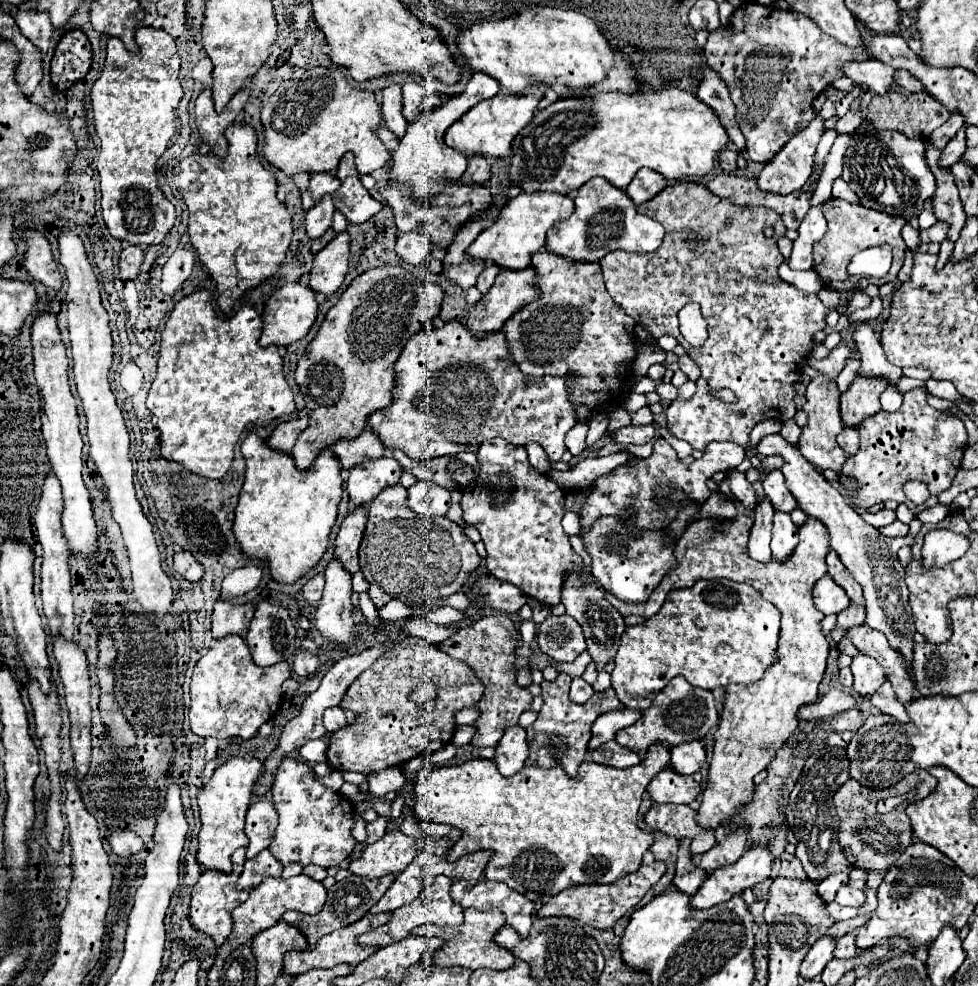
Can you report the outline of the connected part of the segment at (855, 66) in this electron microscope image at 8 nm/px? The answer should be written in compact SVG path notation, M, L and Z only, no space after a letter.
M878 60L848 62L848 64L844 64L842 70L848 78L854 80L854 84L866 84L876 94L886 94L892 88L892 84L896 82L894 68L880 64Z

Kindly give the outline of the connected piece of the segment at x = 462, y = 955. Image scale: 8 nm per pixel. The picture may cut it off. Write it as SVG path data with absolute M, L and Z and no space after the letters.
M474 908L464 910L464 924L450 928L450 926L434 926L434 936L444 936L446 944L432 956L436 966L464 966L470 970L476 968L492 968L492 970L508 970L514 966L514 956L506 948L500 948L494 942L494 934L506 924L504 914L498 908L490 908L488 912L476 912Z

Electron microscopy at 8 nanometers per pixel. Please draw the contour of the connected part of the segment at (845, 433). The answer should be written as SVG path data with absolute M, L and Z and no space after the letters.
M844 426L842 432L838 434L838 444L846 454L854 454L860 446L860 438L858 438L858 428L848 428Z

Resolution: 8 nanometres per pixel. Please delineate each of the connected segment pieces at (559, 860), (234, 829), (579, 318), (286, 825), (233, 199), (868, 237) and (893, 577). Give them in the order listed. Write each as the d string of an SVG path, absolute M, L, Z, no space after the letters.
M656 742L648 748L646 758L628 770L608 768L586 760L574 778L560 766L548 770L522 768L522 772L506 778L498 772L494 760L484 758L468 760L450 768L427 763L416 776L414 810L424 822L450 824L464 832L462 840L452 846L448 860L458 860L476 850L494 850L484 876L488 880L506 882L512 890L536 902L540 896L556 896L570 884L610 884L640 868L644 852L654 842L654 834L638 828L638 806L652 776L668 766L668 752L668 746Z
M230 756L224 764L220 764L220 768L214 770L212 778L206 784L202 784L198 792L202 830L198 834L198 854L196 854L196 860L202 870L212 868L220 872L232 872L232 862L230 862L232 852L240 846L248 846L248 836L244 832L244 818L260 770L262 770L262 762L258 758Z
M542 248L532 254L532 266L538 272L540 298L504 324L514 362L530 376L574 372L576 380L570 388L574 404L586 404L594 410L600 404L616 402L614 394L622 390L616 364L636 356L634 320L606 292L600 264L568 264L564 256Z
M292 756L282 760L274 774L272 800L280 814L280 822L268 850L282 864L298 862L302 866L318 864L322 868L330 868L338 866L352 854L356 846L356 840L350 834L354 824L354 808L342 794L338 796L332 788L322 784L308 762Z
M234 122L226 128L228 138L228 154L226 158L218 158L216 154L192 154L174 168L176 170L176 184L178 190L188 206L190 220L188 232L194 250L200 256L200 262L208 268L210 276L218 288L218 306L224 312L230 312L234 300L238 300L246 290L256 288L264 278L270 278L278 266L284 262L284 254L292 240L292 226L290 226L290 212L286 206L276 198L276 176L274 172L266 170L258 160L258 136L254 126L246 122Z
M830 200L824 204L824 216L828 220L828 230L824 234L824 238L820 242L814 244L814 270L818 272L820 280L828 286L828 288L834 288L834 290L840 290L840 292L850 292L854 290L856 286L850 286L854 284L856 280L854 278L848 278L848 262L852 260L852 256L864 248L870 248L870 246L880 246L880 244L890 244L892 250L894 250L894 262L892 262L892 268L890 272L884 276L884 278L878 278L878 280L872 280L872 284L888 284L892 280L896 280L896 274L904 262L904 250L906 250L906 244L900 236L900 230L902 226L908 222L904 220L902 216L888 216L886 212L876 212L872 208L864 208L860 204L848 204L846 200Z
M780 434L764 436L757 446L757 452L763 457L782 456L784 466L782 474L786 476L786 486L792 496L798 500L798 506L804 514L818 518L830 534L830 548L838 552L842 564L850 570L856 582L864 590L866 598L866 624L880 630L892 648L900 652L908 670L912 670L912 652L914 652L914 618L908 604L908 588L904 584L904 566L898 560L898 550L904 544L912 544L914 532L908 538L886 538L874 526L866 524L860 514L842 498L842 494L800 454L796 444L790 444Z

